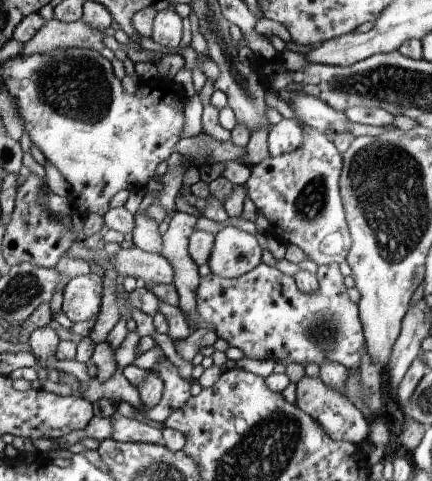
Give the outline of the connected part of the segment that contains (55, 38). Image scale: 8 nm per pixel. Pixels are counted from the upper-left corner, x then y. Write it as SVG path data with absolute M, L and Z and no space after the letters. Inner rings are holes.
M55 18L45 22L37 34L27 43L19 55L30 57L52 53L66 48L80 48L100 52L105 45L103 34L90 29L80 19L75 22L61 22Z

